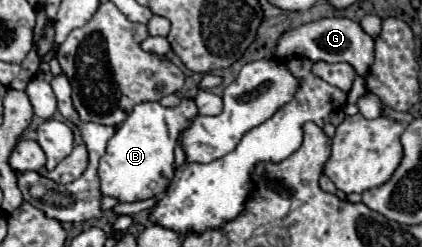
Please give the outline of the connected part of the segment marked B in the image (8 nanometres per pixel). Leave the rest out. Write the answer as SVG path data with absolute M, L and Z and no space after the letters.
M182 98L176 108L164 108L160 102L138 104L126 122L118 126L100 160L98 176L102 194L120 202L136 202L164 194L174 178L174 148L182 144L182 132L190 128L196 116L198 106L188 98Z

